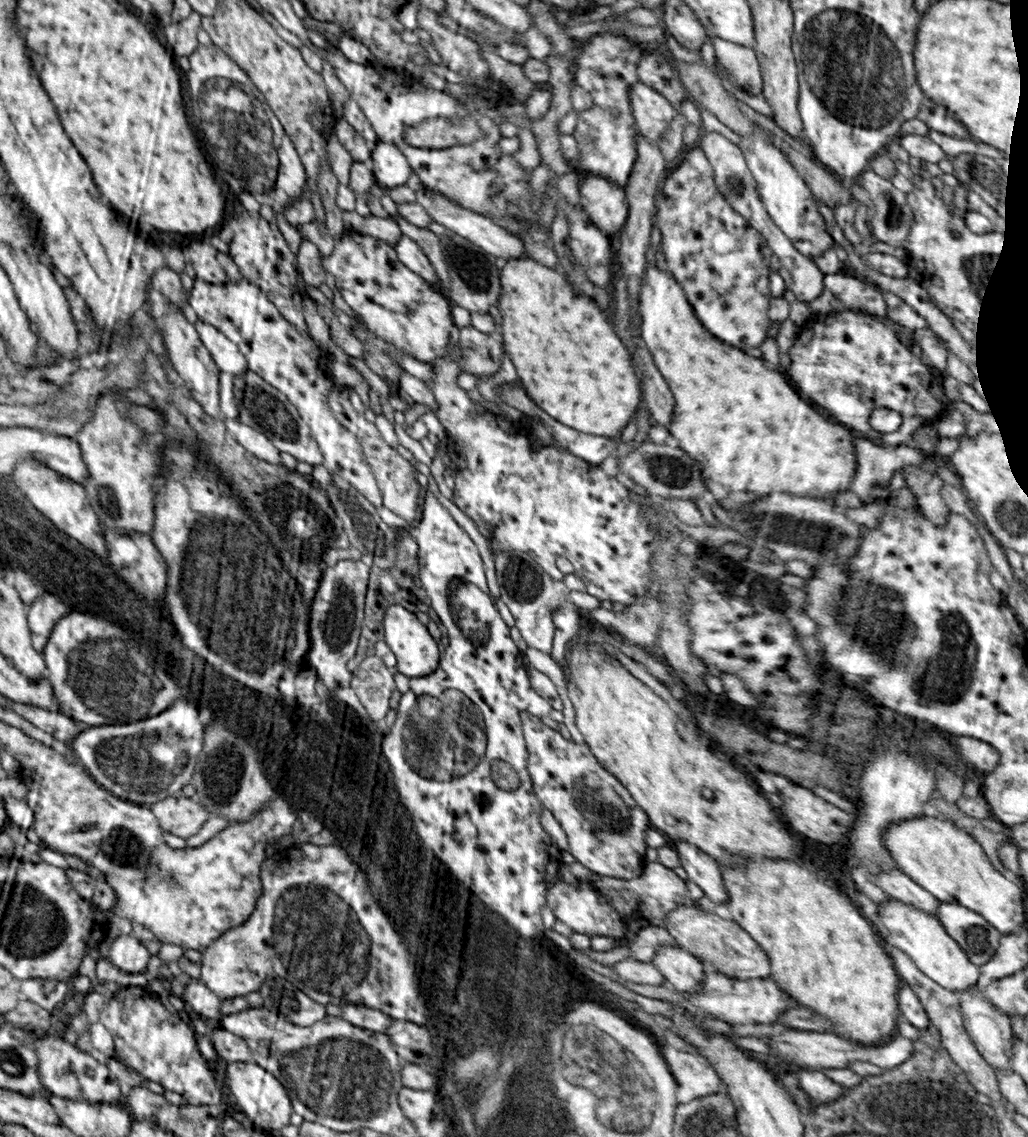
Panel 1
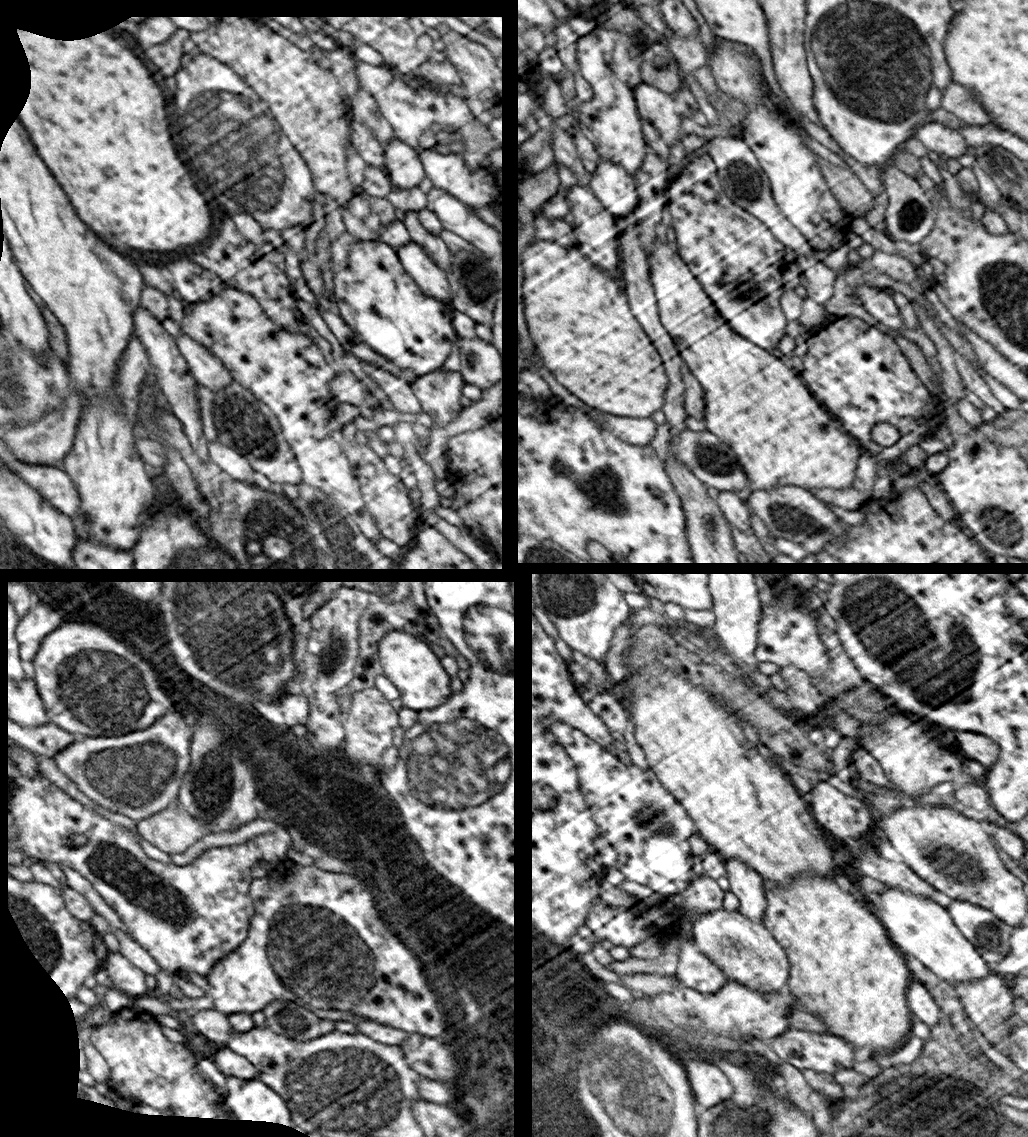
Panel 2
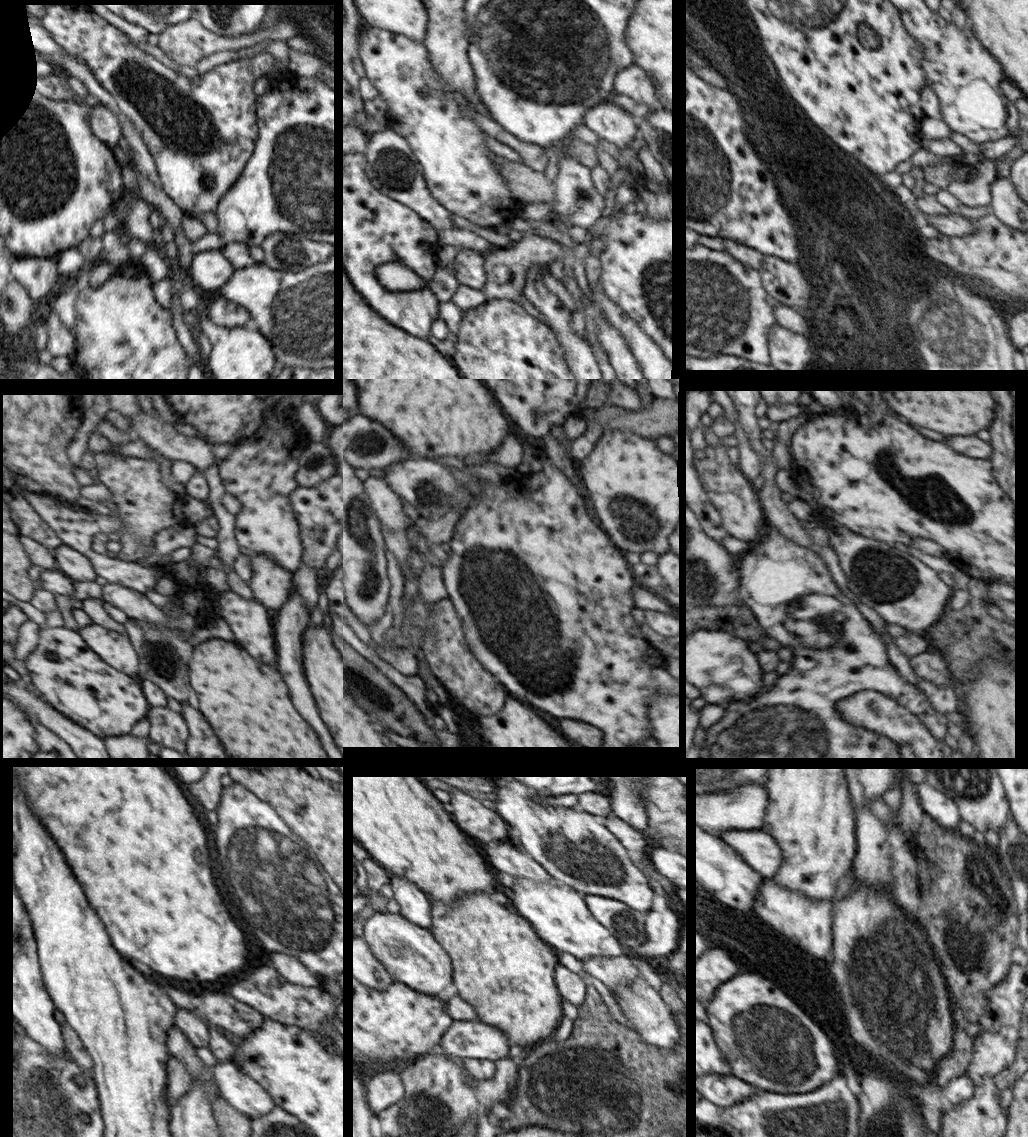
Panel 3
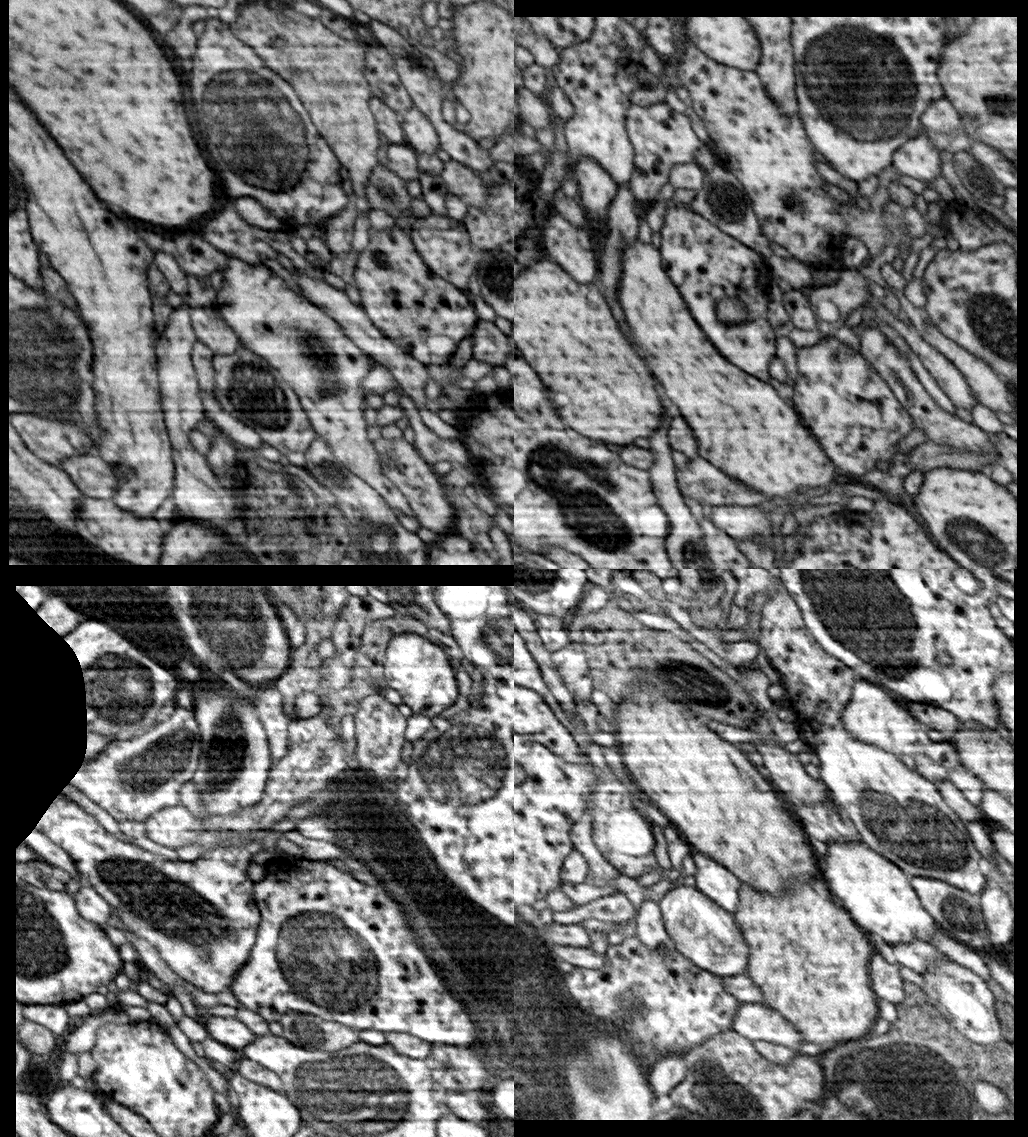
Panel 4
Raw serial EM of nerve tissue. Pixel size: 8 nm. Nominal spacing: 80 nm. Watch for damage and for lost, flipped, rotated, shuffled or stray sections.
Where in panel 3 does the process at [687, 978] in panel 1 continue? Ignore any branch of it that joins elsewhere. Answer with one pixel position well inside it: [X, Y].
[1007, 206]

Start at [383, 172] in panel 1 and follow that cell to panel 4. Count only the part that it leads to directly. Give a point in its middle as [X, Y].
[419, 134]

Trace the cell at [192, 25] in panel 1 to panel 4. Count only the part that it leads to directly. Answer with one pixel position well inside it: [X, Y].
[183, 40]

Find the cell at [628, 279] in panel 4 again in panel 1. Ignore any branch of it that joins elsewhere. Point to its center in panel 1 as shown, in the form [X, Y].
[758, 443]

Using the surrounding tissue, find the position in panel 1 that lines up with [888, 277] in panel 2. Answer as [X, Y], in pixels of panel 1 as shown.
[875, 273]

